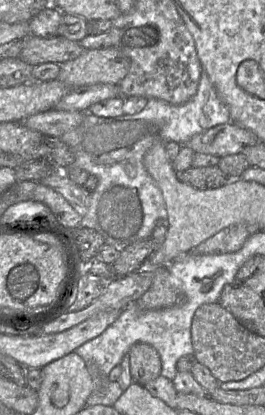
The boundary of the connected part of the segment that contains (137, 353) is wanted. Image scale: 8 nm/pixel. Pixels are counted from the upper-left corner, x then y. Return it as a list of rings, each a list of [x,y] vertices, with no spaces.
[[[147,343],[131,346],[128,357],[133,382],[142,386],[161,375],[161,359],[157,350]]]

